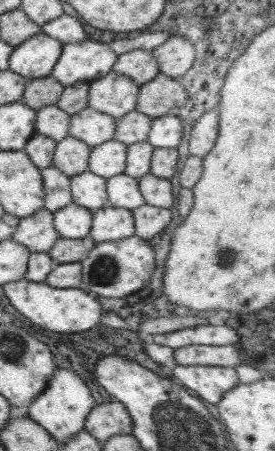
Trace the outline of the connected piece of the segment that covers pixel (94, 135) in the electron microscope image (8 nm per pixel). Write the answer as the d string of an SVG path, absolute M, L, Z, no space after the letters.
M87 107L70 117L69 136L92 149L114 138L116 119Z

